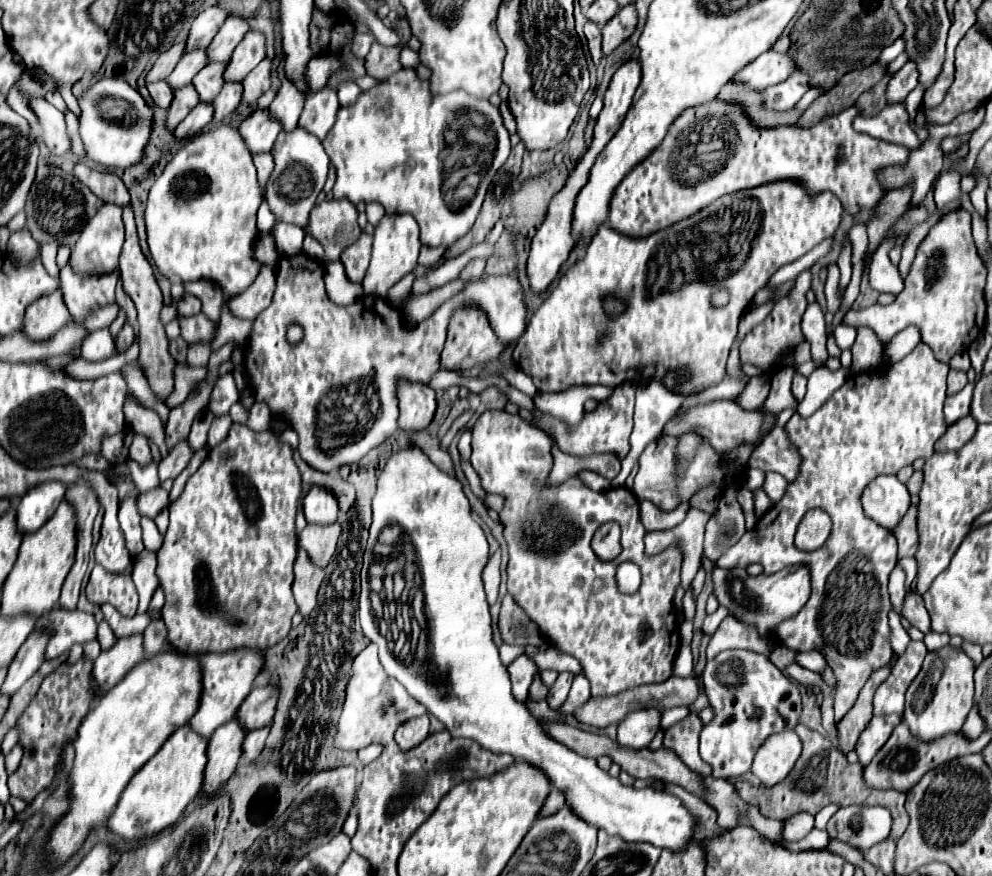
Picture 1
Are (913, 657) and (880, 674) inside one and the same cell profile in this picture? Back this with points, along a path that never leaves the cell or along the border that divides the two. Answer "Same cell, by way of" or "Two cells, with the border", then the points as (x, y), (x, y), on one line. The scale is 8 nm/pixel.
Two cells, with the border (874, 716), (872, 700), (875, 691), (890, 675), (891, 667), (895, 664), (898, 656)

